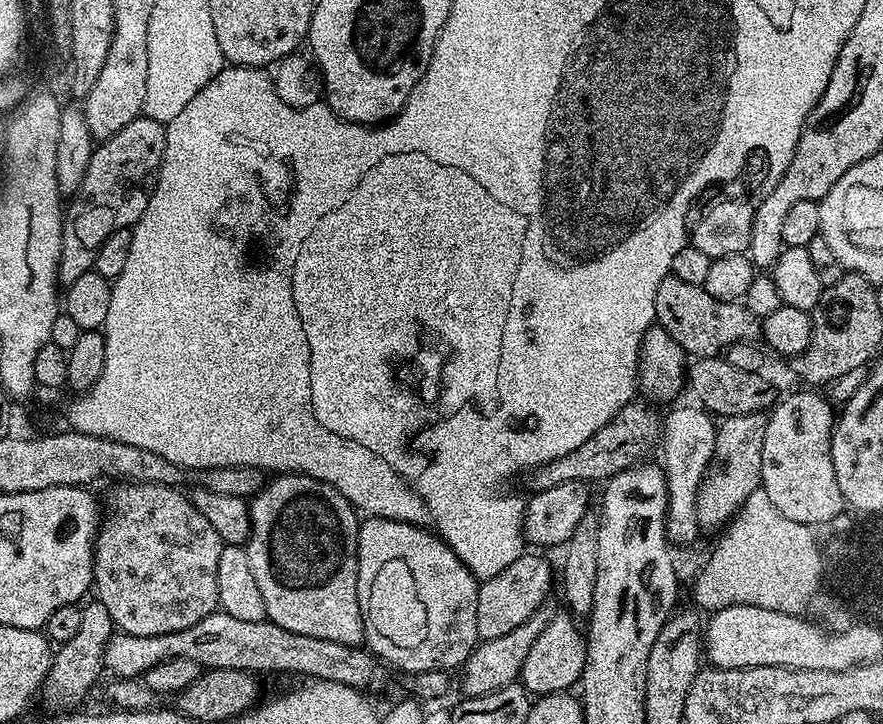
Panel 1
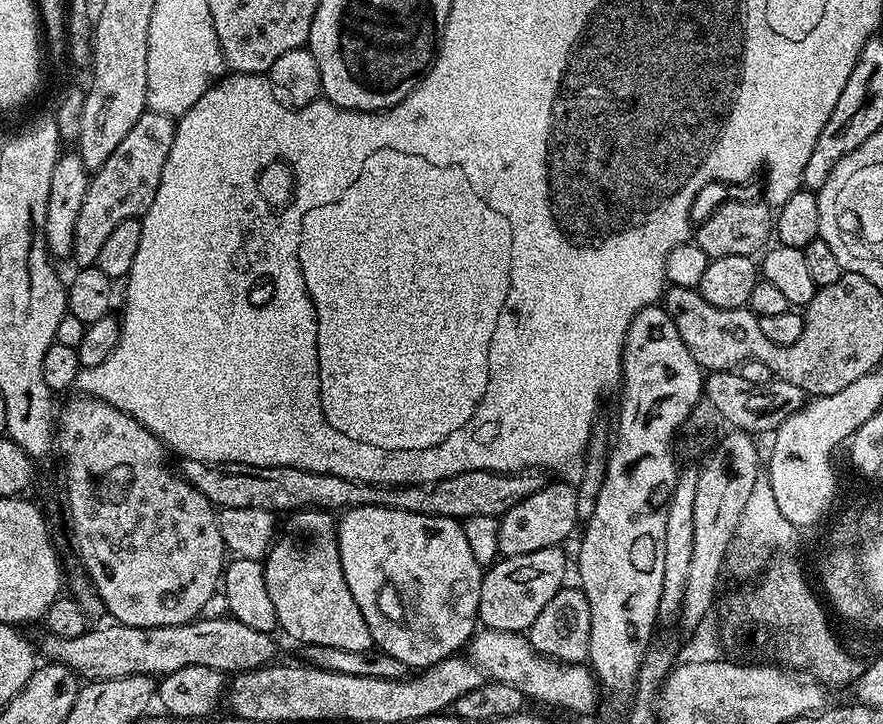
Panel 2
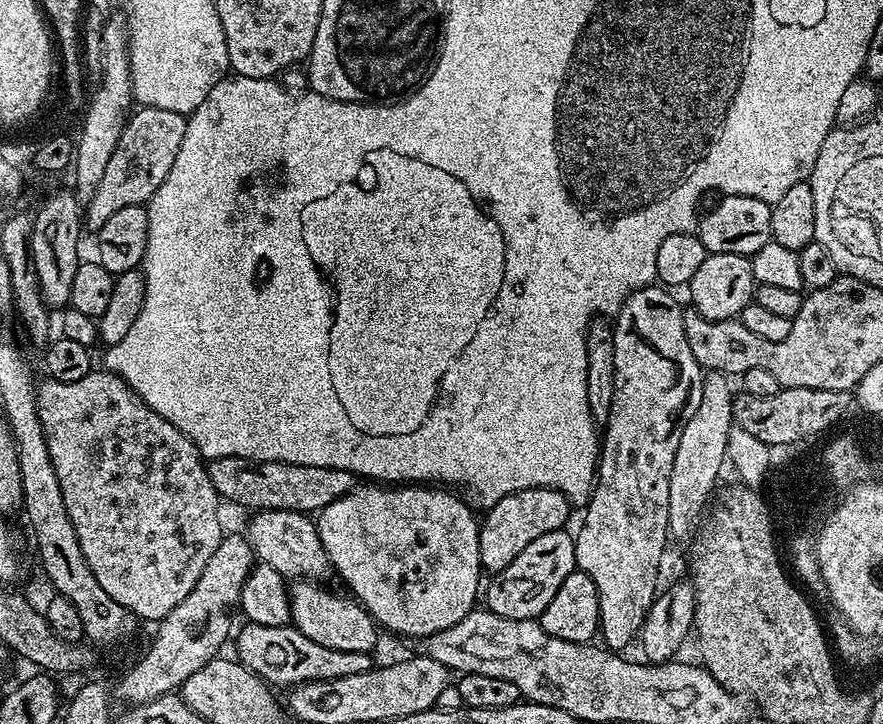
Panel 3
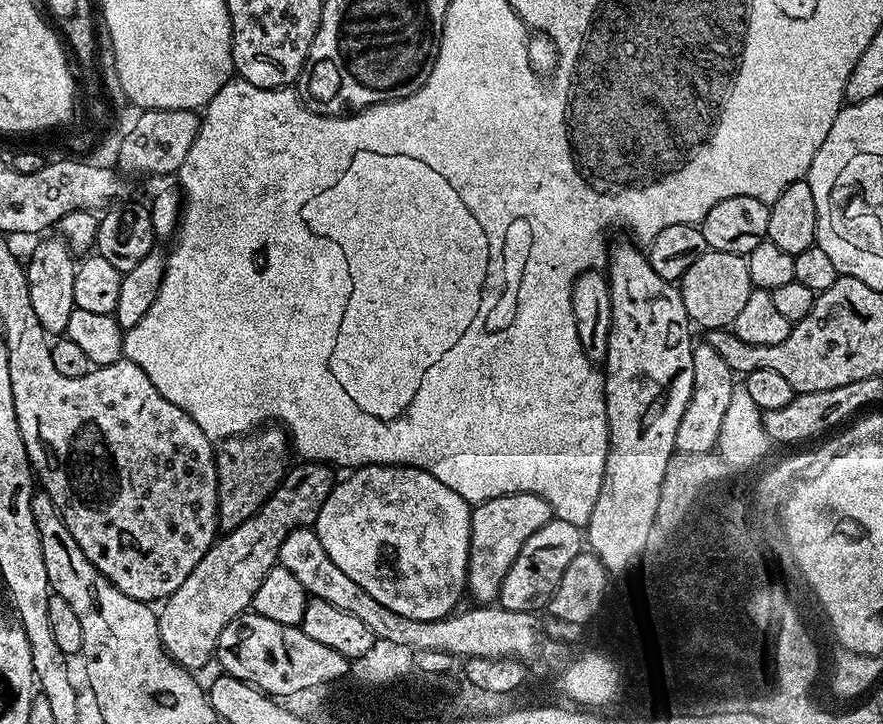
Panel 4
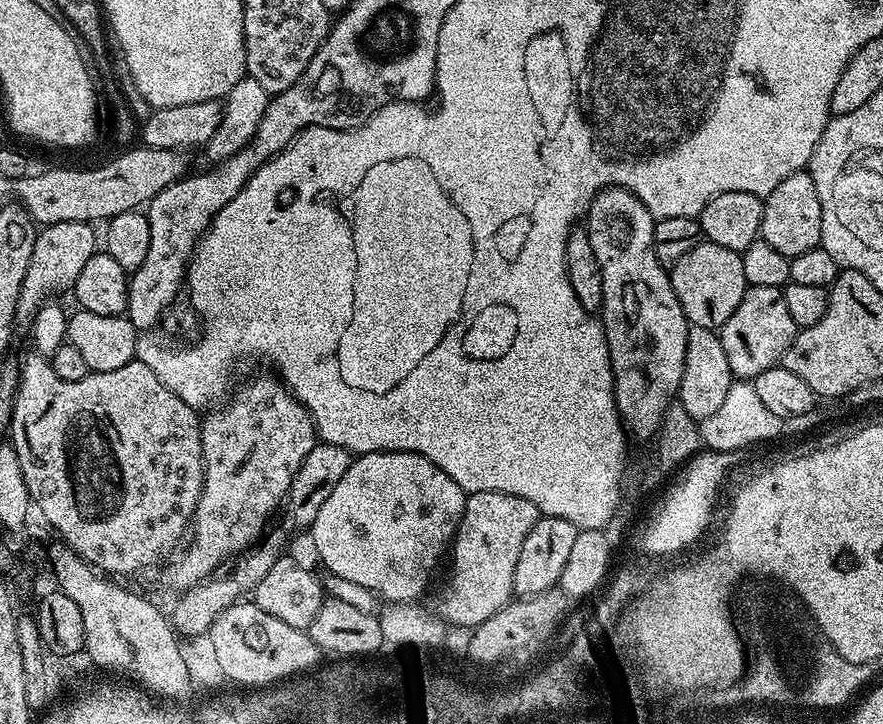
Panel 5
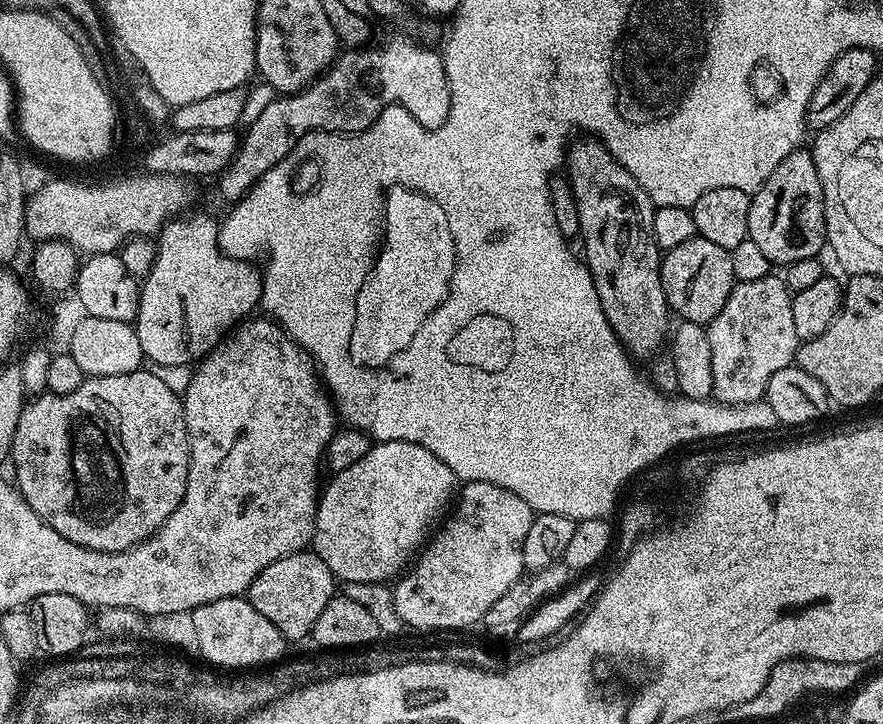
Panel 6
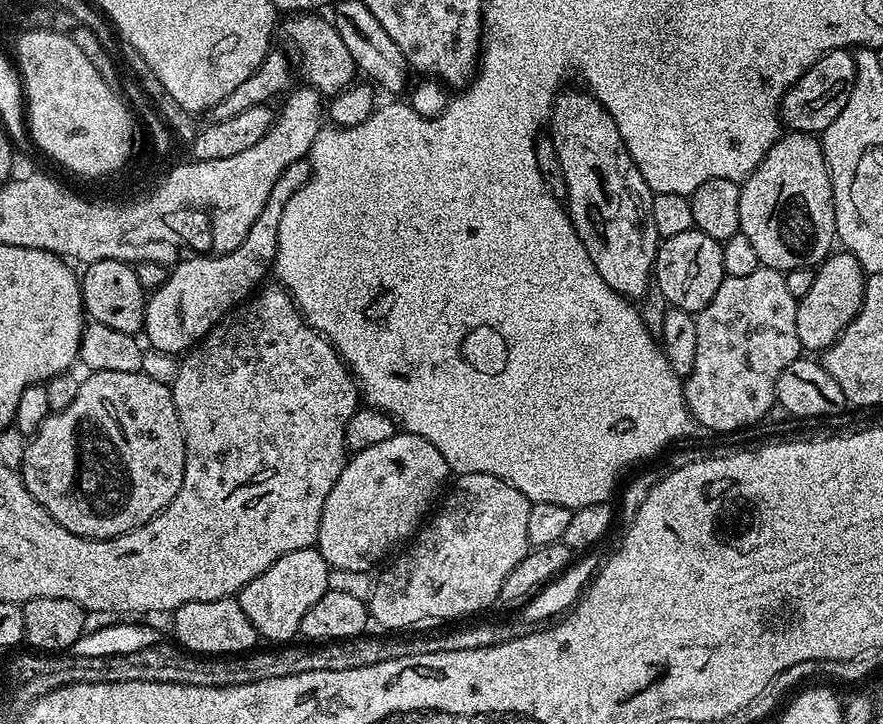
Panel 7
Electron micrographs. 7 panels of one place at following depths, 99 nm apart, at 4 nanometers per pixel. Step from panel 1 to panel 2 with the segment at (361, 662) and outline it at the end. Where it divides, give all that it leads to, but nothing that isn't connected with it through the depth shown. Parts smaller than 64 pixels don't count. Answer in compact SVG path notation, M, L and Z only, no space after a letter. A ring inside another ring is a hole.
M227 614L213 620L197 618L190 624L174 626L126 626L108 622L105 628L89 627L78 638L58 638L45 635L44 652L49 661L66 666L77 677L89 680L109 680L127 676L163 678L182 666L210 666L225 674L249 672L277 659L276 636L271 632L250 630Z

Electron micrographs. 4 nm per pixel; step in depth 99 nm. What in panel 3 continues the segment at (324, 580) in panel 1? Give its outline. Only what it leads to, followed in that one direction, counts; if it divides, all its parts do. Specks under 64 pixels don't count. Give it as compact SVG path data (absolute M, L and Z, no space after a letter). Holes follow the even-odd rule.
M300 580L290 588L292 597L292 624L310 642L318 642L318 646L330 646L330 650L354 650L355 652L373 651L376 644L378 625L368 611L355 599L347 595L339 596L331 592L328 586L320 582Z

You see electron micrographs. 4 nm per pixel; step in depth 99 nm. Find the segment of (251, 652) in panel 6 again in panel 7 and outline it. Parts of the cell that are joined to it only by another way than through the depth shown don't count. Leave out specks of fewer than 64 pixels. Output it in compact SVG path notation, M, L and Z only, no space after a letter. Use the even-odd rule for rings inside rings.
M227 596L210 602L186 602L177 608L170 620L175 643L192 654L227 656L250 652L257 647L258 635L250 618L242 614L239 599Z

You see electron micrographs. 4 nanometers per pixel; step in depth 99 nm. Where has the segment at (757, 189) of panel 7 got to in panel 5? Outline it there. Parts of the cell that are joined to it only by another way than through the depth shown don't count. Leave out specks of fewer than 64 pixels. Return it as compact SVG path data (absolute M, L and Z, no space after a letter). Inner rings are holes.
M801 170L790 174L768 196L763 197L764 213L760 236L778 250L778 254L789 258L806 254L806 250L821 247L822 202L818 202L818 190L814 190L814 178Z

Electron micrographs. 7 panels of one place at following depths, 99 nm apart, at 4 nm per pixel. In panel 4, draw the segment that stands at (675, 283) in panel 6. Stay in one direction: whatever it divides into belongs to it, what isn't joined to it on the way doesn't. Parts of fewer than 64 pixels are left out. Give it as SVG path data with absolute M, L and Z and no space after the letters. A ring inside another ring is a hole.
M711 250L704 252L702 258L698 258L690 270L686 270L678 287L689 321L697 329L703 330L724 330L731 326L734 318L738 318L742 306L746 306L746 298L750 298L753 290L745 257Z

